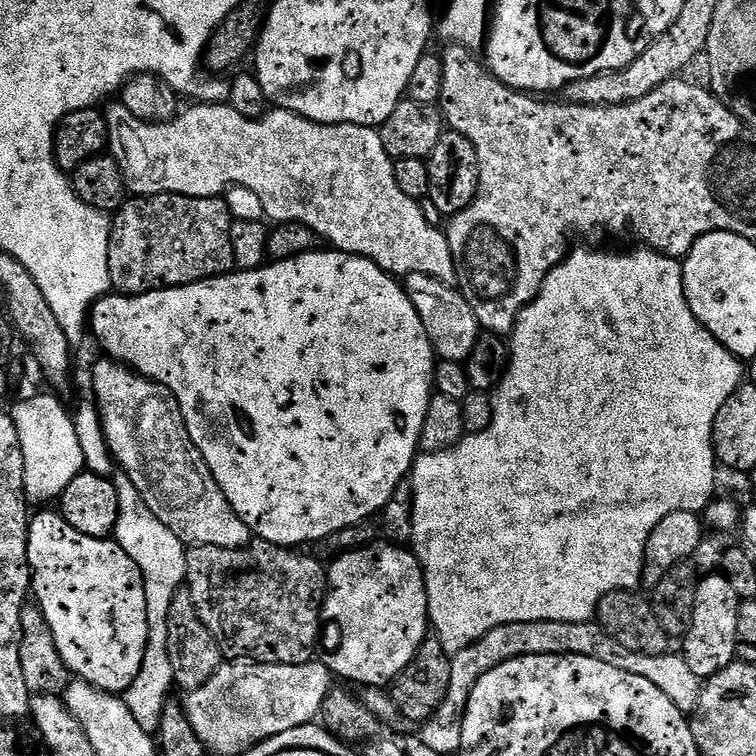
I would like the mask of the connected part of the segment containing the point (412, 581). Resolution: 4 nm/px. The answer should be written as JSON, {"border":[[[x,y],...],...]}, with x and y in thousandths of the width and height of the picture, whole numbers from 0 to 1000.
{"border":[[[497,717],[484,725],[475,725],[444,737],[431,751],[434,775],[426,806],[426,841],[434,847],[434,862],[426,868],[426,876],[439,889],[440,896],[450,894],[462,906],[481,905],[487,910],[507,911],[526,898],[532,886],[542,881],[562,847],[569,841],[566,819],[566,792],[561,755],[550,742],[549,730],[534,722],[512,717]]]}

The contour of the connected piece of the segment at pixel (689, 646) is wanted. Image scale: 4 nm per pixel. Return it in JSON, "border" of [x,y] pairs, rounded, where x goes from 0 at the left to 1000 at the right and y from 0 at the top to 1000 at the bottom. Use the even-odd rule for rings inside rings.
{"border":[[[956,759],[933,761],[923,775],[923,786],[918,786],[918,817],[910,829],[910,837],[902,843],[902,866],[907,881],[918,886],[918,892],[935,897],[960,886],[974,873],[974,845],[976,844],[976,807],[981,798],[976,786],[971,786],[971,775]]]}

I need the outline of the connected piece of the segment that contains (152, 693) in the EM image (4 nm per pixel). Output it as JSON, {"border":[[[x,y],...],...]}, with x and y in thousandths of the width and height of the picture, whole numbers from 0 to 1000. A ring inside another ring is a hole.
{"border":[[[167,627],[152,631],[151,639],[156,653],[156,675],[159,684],[151,713],[155,720],[177,738],[183,754],[190,766],[193,780],[193,807],[196,808],[196,853],[193,854],[193,870],[183,897],[169,910],[167,927],[173,944],[177,944],[188,964],[200,971],[210,970],[212,951],[217,933],[225,925],[225,917],[230,910],[230,881],[225,881],[225,860],[222,858],[222,808],[225,796],[230,796],[230,786],[245,776],[246,738],[249,737],[246,722],[230,706],[230,701],[220,697],[213,688],[188,664],[188,653],[172,638]]]}

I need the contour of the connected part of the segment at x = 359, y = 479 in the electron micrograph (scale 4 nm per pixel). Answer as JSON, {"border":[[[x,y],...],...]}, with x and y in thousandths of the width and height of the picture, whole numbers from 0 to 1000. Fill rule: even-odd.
{"border":[[[419,331],[415,333],[402,333],[398,339],[390,339],[382,344],[366,344],[351,348],[349,353],[339,354],[335,360],[308,358],[299,365],[286,365],[280,370],[269,370],[261,376],[247,376],[239,381],[216,381],[208,386],[194,386],[187,392],[167,392],[163,389],[144,389],[136,392],[122,403],[119,414],[119,439],[127,443],[127,450],[139,460],[142,470],[147,475],[156,476],[161,481],[176,487],[194,503],[206,503],[214,511],[224,513],[233,522],[233,529],[238,533],[241,553],[246,558],[246,569],[251,569],[251,579],[257,579],[257,590],[267,595],[267,606],[272,606],[272,616],[283,627],[294,653],[310,669],[310,680],[325,690],[325,696],[333,702],[335,710],[351,714],[358,720],[373,720],[377,722],[407,722],[419,714],[431,712],[442,706],[442,701],[452,701],[458,696],[479,693],[493,687],[492,681],[507,679],[511,664],[519,661],[521,648],[526,642],[536,639],[537,631],[544,626],[546,614],[553,608],[553,594],[556,591],[556,575],[558,574],[558,558],[563,558],[563,542],[574,522],[574,504],[577,500],[577,484],[579,472],[571,462],[569,447],[563,442],[563,431],[558,431],[558,421],[553,421],[553,410],[548,410],[548,399],[537,389],[533,374],[517,360],[508,360],[495,347],[489,347],[478,339],[464,339],[460,333],[447,333],[443,331]]]}

